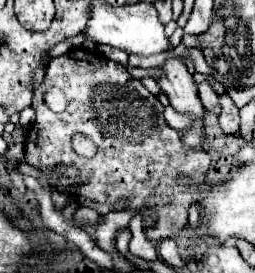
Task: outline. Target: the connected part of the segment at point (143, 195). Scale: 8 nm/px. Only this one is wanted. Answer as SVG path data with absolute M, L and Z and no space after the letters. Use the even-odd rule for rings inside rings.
M72 48L64 56L48 60L44 82L34 90L34 110L36 122L28 132L24 162L38 168L48 184L62 178L76 182L72 190L80 198L108 206L126 200L124 210L144 216L150 212L146 204L152 202L158 184L170 184L178 174L188 174L196 180L206 178L210 166L208 152L182 148L178 130L172 130L164 120L164 106L160 100L150 94L140 80L130 78L120 64L96 52ZM50 88L60 88L66 94L68 104L64 112L52 112L46 106L44 94ZM74 134L92 140L98 148L96 156L78 156L72 150ZM66 168L78 170L78 176L60 174L60 170Z

